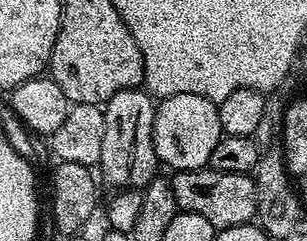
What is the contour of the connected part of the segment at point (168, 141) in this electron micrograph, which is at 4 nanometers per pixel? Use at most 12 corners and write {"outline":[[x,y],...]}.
{"outline":[[192,92],[154,107],[150,142],[171,171],[209,167],[218,103]]}

